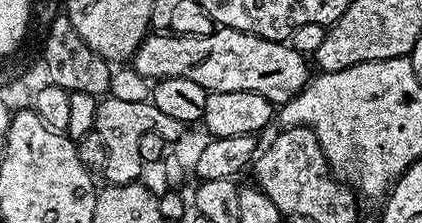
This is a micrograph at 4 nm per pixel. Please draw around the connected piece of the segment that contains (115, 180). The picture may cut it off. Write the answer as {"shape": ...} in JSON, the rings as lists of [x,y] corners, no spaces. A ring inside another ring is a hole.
{"shape":[[[116,95],[103,98],[97,107],[96,117],[94,118],[94,130],[104,142],[105,165],[102,170],[102,177],[107,184],[128,184],[137,182],[141,178],[141,171],[144,164],[140,157],[140,139],[150,132],[156,132],[167,143],[179,140],[186,132],[185,124],[176,121],[166,113],[157,109],[153,102],[122,101]]]}

